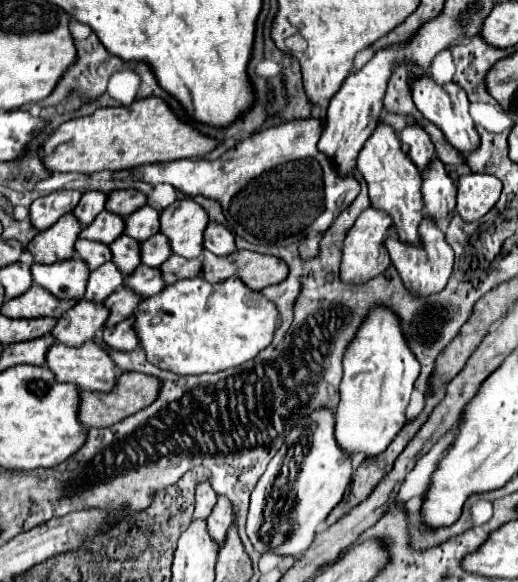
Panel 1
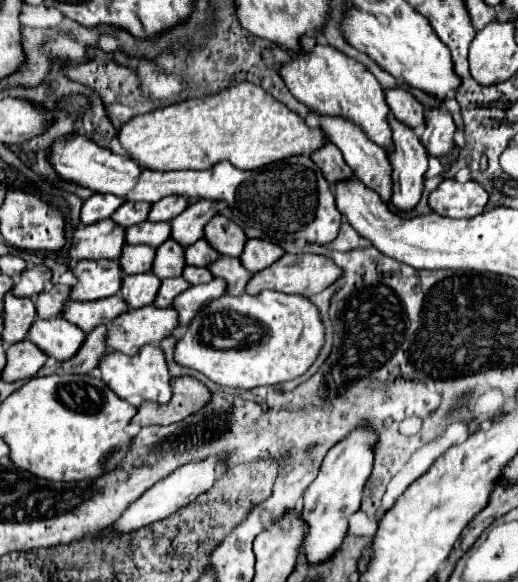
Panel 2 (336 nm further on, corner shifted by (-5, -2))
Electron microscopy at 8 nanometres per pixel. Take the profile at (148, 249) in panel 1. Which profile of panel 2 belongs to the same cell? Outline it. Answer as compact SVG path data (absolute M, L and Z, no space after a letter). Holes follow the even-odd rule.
M201 238L193 246L187 246L185 258L187 258L187 264L191 266L209 266L219 258L219 252L213 250L205 238Z

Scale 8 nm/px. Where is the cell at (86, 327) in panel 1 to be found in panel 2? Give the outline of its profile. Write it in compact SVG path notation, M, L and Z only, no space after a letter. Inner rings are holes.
M145 306L129 310L109 326L107 344L111 352L125 352L135 356L145 344L159 344L175 334L179 328L179 314L175 308Z

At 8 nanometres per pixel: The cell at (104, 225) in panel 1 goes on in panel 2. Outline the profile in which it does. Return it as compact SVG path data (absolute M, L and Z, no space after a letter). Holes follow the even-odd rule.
M145 222L133 228L127 228L127 244L147 244L147 246L161 246L171 236L169 222Z

